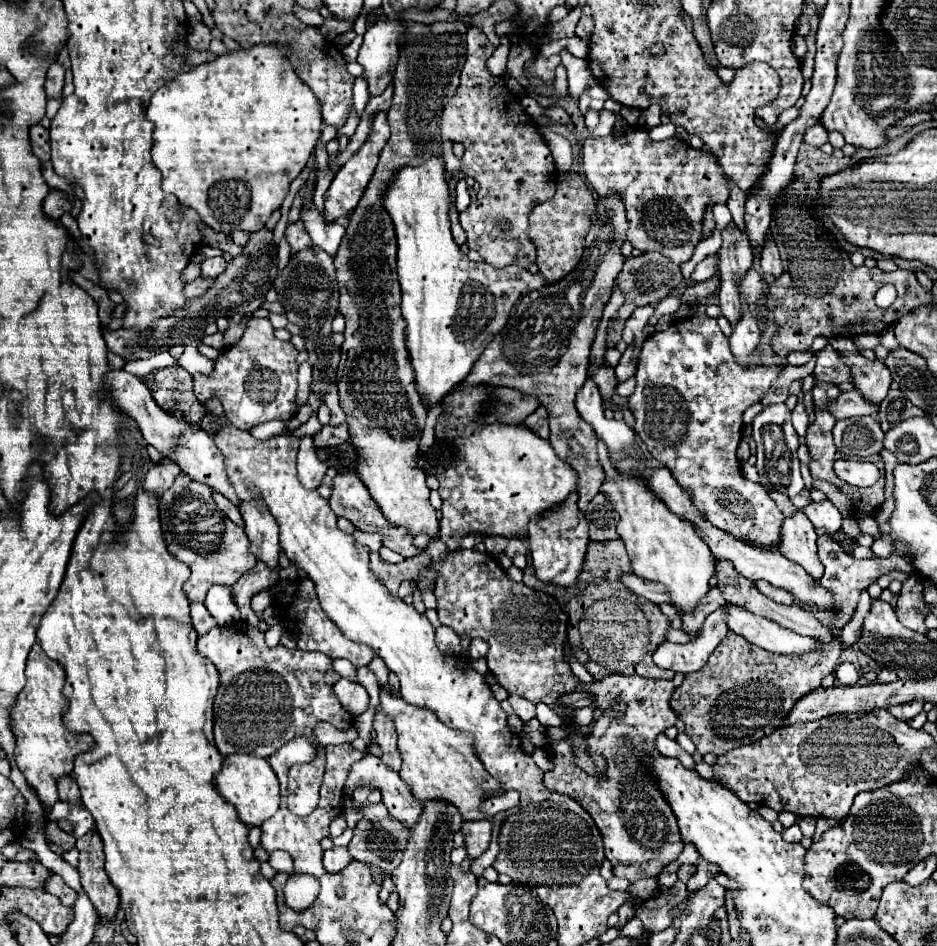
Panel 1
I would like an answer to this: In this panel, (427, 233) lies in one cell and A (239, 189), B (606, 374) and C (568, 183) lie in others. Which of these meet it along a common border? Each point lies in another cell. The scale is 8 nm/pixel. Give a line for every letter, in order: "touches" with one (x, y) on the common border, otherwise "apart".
A: apart
B: apart
C: touches (543, 277)

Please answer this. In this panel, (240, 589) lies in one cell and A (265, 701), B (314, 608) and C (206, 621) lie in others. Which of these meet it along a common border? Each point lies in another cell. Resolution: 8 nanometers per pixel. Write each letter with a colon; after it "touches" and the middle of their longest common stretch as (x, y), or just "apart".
A: touches (249, 624)
B: touches (270, 586)
C: apart

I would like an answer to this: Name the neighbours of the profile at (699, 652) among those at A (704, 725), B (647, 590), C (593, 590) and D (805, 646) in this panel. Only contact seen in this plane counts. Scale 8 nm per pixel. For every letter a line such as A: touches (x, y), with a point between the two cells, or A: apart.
A: touches (710, 655)
B: apart
C: touches (656, 664)
D: touches (725, 618)

